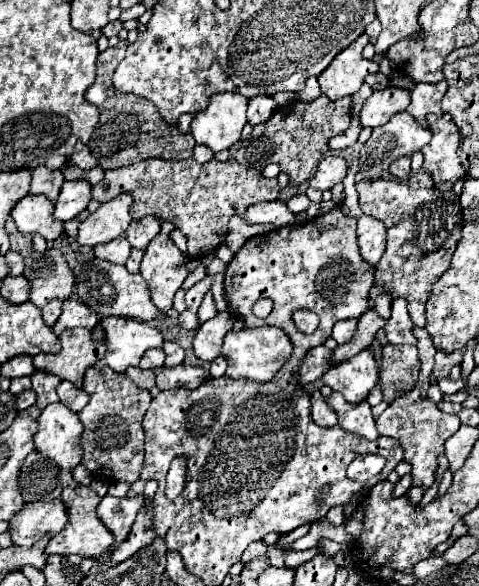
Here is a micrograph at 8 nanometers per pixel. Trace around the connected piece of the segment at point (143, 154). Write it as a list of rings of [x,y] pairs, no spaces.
[[[121,40],[115,48],[107,48],[97,58],[97,78],[93,86],[87,90],[85,98],[87,102],[95,104],[101,110],[101,120],[89,140],[89,148],[93,156],[99,160],[99,166],[103,170],[107,168],[121,168],[131,166],[135,162],[147,160],[147,158],[163,158],[163,160],[183,160],[193,156],[193,134],[183,134],[177,124],[169,124],[161,118],[159,110],[145,98],[135,94],[121,94],[113,88],[111,76],[117,68],[117,64],[125,58],[127,40]]]

